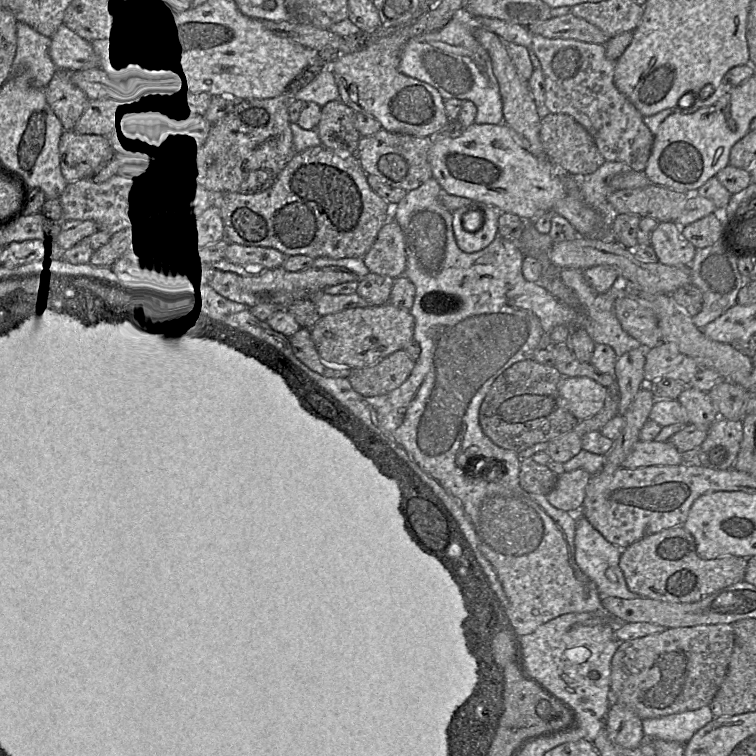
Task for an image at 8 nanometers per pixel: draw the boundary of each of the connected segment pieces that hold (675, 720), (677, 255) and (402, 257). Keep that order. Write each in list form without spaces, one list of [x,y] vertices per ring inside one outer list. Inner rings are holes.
[[[709,706],[642,721],[645,737],[686,744],[691,737],[714,719]]]
[[[658,222],[650,246],[658,262],[667,266],[688,267],[696,254],[696,248],[682,236],[681,227],[675,222]]]
[[[391,216],[380,229],[375,242],[363,257],[370,273],[397,278],[406,269],[406,251],[403,232]]]

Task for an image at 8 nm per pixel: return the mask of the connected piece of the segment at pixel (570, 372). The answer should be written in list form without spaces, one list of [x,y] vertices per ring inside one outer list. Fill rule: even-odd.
[[[566,343],[553,344],[551,351],[554,355],[554,367],[562,377],[587,377],[606,388],[615,382],[613,373],[601,373],[590,363],[579,361]]]

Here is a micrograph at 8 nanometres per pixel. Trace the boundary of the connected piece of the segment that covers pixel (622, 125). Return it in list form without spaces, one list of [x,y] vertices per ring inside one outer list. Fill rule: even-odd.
[[[486,16],[475,17],[480,27],[497,34],[505,43],[513,42],[533,50],[541,63],[544,75],[544,108],[547,112],[572,116],[592,136],[606,161],[622,162],[634,171],[644,171],[652,150],[654,135],[644,123],[643,115],[616,88],[616,61],[606,57],[604,44],[547,38],[532,33],[523,25]]]

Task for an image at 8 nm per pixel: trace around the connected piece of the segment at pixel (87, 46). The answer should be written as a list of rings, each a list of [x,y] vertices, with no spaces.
[[[62,24],[51,37],[49,55],[58,70],[91,69],[100,65],[100,42],[86,40]]]

